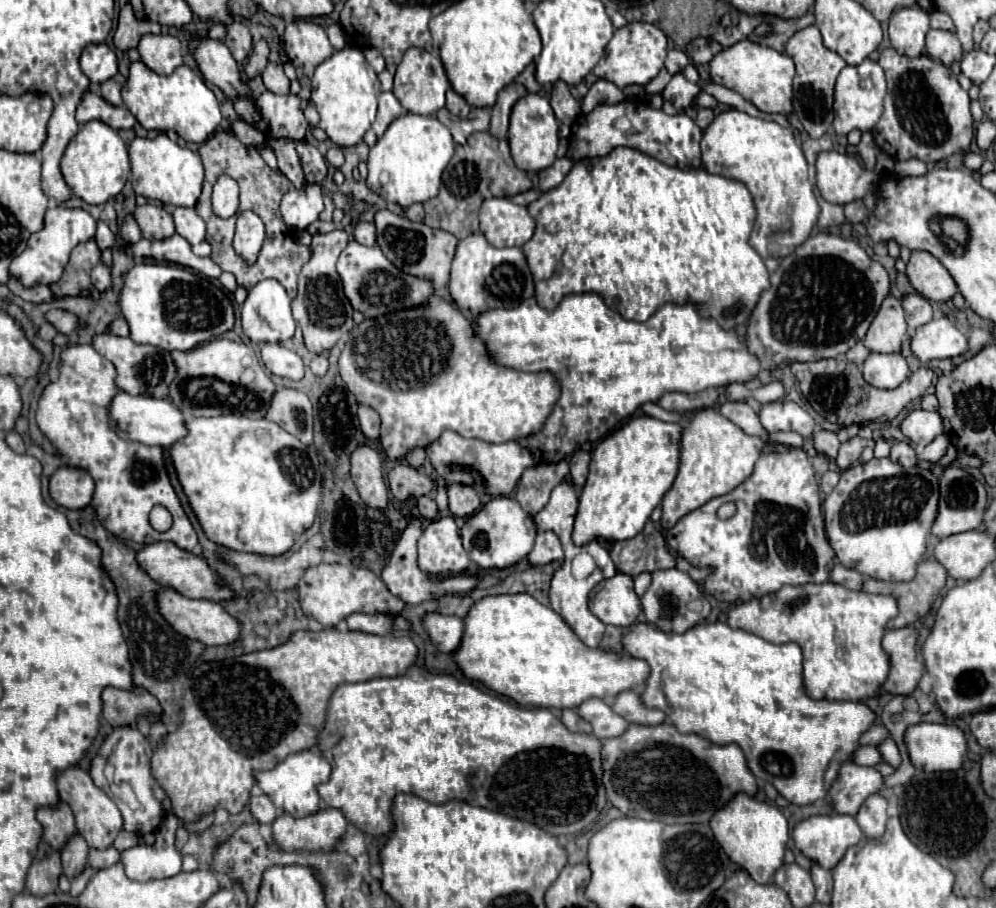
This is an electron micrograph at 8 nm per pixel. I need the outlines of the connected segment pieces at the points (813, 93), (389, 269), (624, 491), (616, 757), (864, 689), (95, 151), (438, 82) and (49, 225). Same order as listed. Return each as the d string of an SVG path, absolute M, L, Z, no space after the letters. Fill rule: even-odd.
M809 25L801 31L797 31L789 43L785 45L785 53L795 61L797 67L797 77L793 81L793 113L799 117L799 121L803 123L805 131L809 133L809 137L819 139L823 133L827 133L831 129L833 123L833 87L835 87L835 79L839 75L839 71L847 65L837 53L829 51L823 45L821 33L815 25Z
M349 241L347 247L341 251L337 261L337 271L341 275L343 291L347 299L365 317L379 317L397 309L421 305L427 301L431 293L435 293L429 281L407 275L399 271L395 265L391 265L391 261L387 261L387 257L379 247L365 247L365 245L359 245L357 241Z
M637 415L637 417L631 417L621 429L607 435L595 447L591 467L589 467L589 477L583 487L583 493L579 499L579 511L575 517L575 531L573 531L575 545L585 545L593 539L601 543L623 541L643 531L647 519L651 517L651 511L661 503L663 495L671 489L677 477L681 431L683 431L681 423L665 423L647 415Z
M635 723L635 757L633 757L633 727L613 739L603 741L603 783L607 789L607 799L629 817L655 819L661 823L709 823L709 819L733 799L737 793L747 793L755 797L757 779L749 771L745 755L737 745L715 745L695 733L679 733L671 723L661 723L657 727L645 727Z
M805 583L787 585L779 593L771 593L759 599L737 605L729 611L729 627L749 631L769 643L797 643L803 649L803 677L807 695L813 699L829 701L861 701L881 695L881 685L885 683L891 663L889 655L881 647L885 627L889 619L897 615L897 601L891 595L871 595L865 591L849 591L837 583Z
M101 121L85 123L79 133L67 145L61 159L61 173L69 189L89 205L101 205L121 193L131 171L131 163L127 157L127 145L119 137L115 129Z
M411 47L409 51L405 51L403 61L397 65L393 95L409 113L435 115L439 109L445 107L447 87L449 87L449 81L441 59L437 55L417 47Z
M49 207L47 213L45 213L45 227L29 237L27 249L21 255L17 255L17 259L13 259L9 273L13 277L17 277L25 287L31 287L31 285L37 285L37 283L51 285L51 283L59 281L63 267L69 261L71 249L79 241L91 239L95 235L95 227L97 227L97 219L83 209Z

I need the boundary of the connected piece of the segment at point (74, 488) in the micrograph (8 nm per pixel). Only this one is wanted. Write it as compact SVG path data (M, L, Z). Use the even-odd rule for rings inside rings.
M59 467L49 479L51 497L67 509L85 509L91 503L95 483L87 471L79 467Z

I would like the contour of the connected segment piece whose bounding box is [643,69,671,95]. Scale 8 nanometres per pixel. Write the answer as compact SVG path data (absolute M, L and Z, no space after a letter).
M661 69L661 73L653 79L653 81L649 81L643 89L645 89L645 93L649 93L649 95L653 95L653 93L661 93L663 89L665 89L665 85L669 83L669 79L671 79L671 75L669 75L669 71L665 71L665 69Z

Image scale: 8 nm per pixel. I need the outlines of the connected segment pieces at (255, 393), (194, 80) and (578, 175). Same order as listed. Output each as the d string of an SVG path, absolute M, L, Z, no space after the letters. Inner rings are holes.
M213 339L193 351L173 351L177 377L169 387L169 399L187 417L215 417L239 413L249 419L263 419L277 385L265 375L255 351L237 341Z
M135 61L129 67L129 79L121 95L127 109L135 115L143 129L173 129L187 143L205 143L205 139L209 139L209 135L213 135L221 123L221 111L213 91L205 85L203 77L199 77L187 65L177 67L165 77L153 73L145 63Z
M615 147L609 155L597 157L597 159L581 159L573 165L573 169L567 173L561 185L553 187L551 191L545 191L539 199L529 203L529 215L535 219L537 227L533 237L523 245L523 253L527 257L533 283L535 283L535 299L539 307L555 309L559 301L569 293L597 293L603 297L603 301L621 313L623 319L633 321L647 321L661 305L665 303L695 303L703 311L705 317L713 317L723 329L737 329L743 327L749 319L751 311L755 309L759 295L769 289L769 271L759 257L759 253L749 245L749 235L753 231L755 223L755 205L751 199L749 189L735 179L727 179L721 175L711 175L705 169L695 171L683 171L677 167L669 167L637 149L631 147Z

